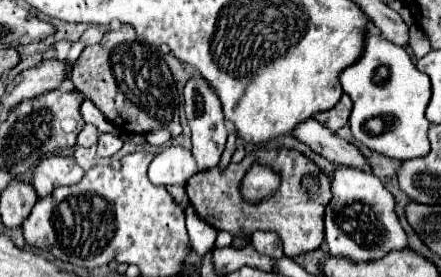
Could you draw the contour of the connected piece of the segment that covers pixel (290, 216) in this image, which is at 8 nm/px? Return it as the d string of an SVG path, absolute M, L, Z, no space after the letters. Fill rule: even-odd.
M277 149L277 151L251 151L245 155L241 163L229 163L225 171L219 167L211 171L199 171L187 181L187 195L201 219L205 219L211 227L227 231L233 235L233 247L245 247L249 243L249 235L255 231L275 231L281 241L287 257L297 257L309 251L319 249L323 241L323 215L325 207L331 201L331 185L329 177L323 173L323 169L305 157L303 153L295 149ZM255 159L259 159L265 165L273 165L281 173L281 187L265 201L251 205L243 201L239 193L239 183L245 175L245 171L251 167Z

